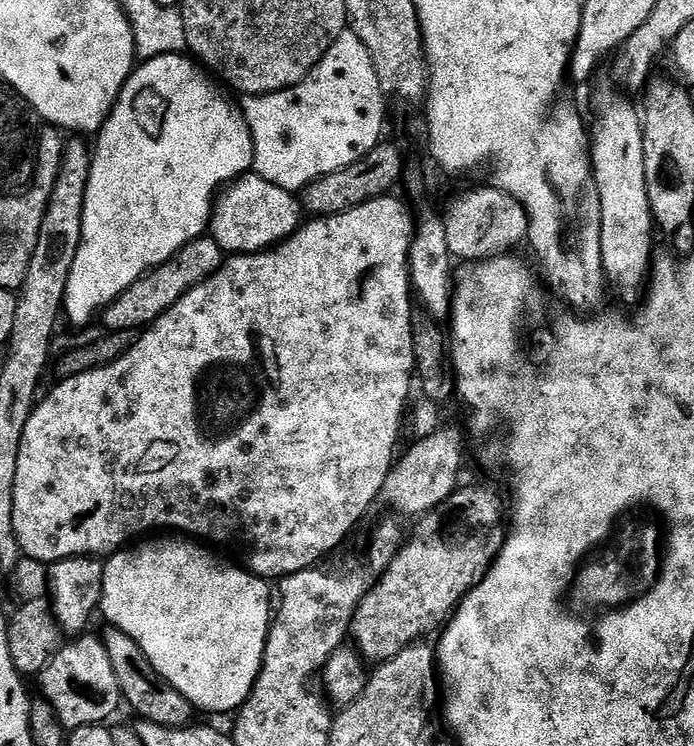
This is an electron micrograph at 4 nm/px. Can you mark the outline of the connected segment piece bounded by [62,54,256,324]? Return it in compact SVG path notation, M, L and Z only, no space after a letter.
M184 54L175 56L159 56L153 60L145 60L133 71L124 83L124 89L120 91L116 99L112 113L95 137L95 152L92 158L92 169L86 192L86 206L83 214L82 242L78 250L78 258L74 258L74 266L70 270L70 278L66 282L66 294L64 295L63 315L68 316L72 324L88 324L92 315L103 313L109 304L113 304L127 288L134 286L148 272L152 272L158 266L162 266L167 260L175 260L177 254L192 240L199 240L209 231L212 222L212 210L218 199L218 193L225 186L237 181L241 176L251 173L256 163L256 151L252 141L252 130L244 120L244 113L236 108L220 93L221 85L195 59Z

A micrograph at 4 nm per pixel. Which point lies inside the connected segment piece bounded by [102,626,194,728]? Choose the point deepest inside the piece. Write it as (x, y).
(141, 686)

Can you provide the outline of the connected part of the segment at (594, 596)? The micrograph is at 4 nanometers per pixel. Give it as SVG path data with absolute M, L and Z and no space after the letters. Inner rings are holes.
M636 520L633 524L626 524L615 533L611 541L612 548L605 547L597 551L579 565L570 589L570 600L573 605L576 603L584 608L600 608L596 610L623 608L625 604L631 604L633 600L648 593L660 579L661 525L651 524L648 520Z

